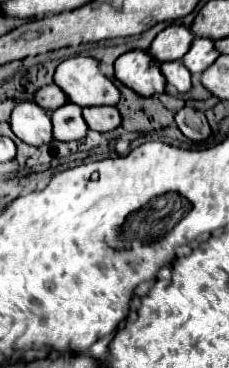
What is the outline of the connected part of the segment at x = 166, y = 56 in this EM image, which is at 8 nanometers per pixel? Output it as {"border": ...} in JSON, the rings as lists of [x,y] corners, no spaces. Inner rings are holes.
{"border":[[[174,23],[156,35],[148,53],[160,63],[178,61],[190,49],[192,41],[194,41],[194,35],[190,33],[190,29],[180,23]]]}

